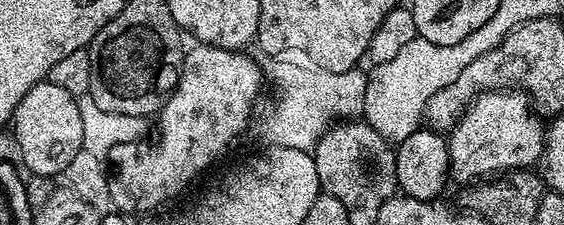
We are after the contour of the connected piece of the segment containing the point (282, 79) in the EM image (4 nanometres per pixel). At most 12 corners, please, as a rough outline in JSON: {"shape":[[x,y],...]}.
{"shape":[[266,61],[278,95],[262,133],[311,150],[331,123],[361,114],[363,68],[328,72]]}

